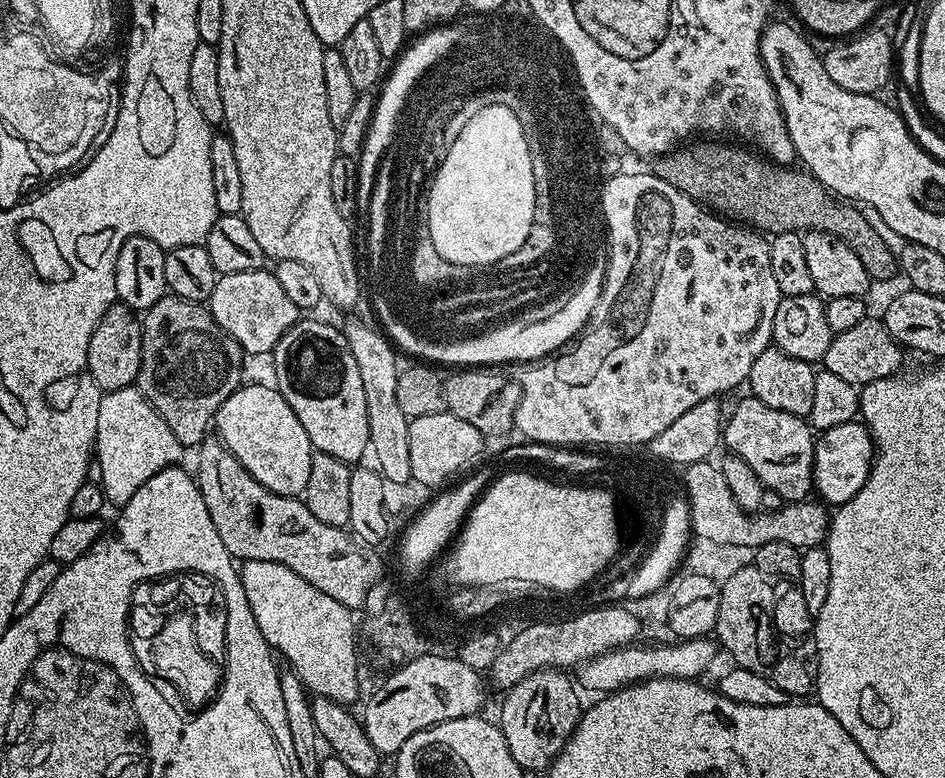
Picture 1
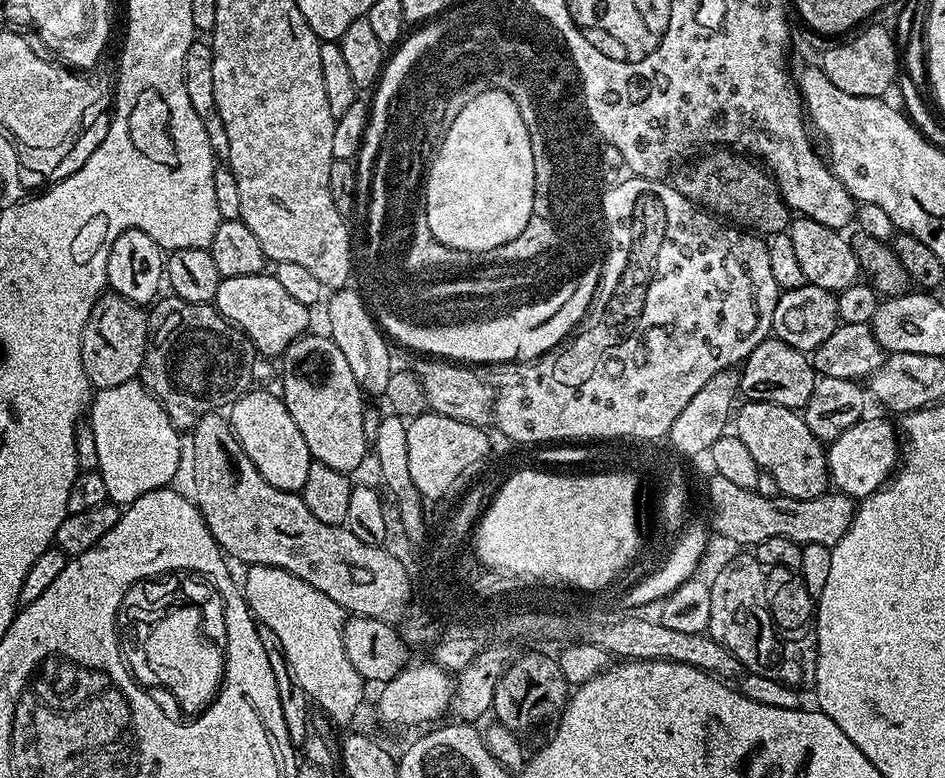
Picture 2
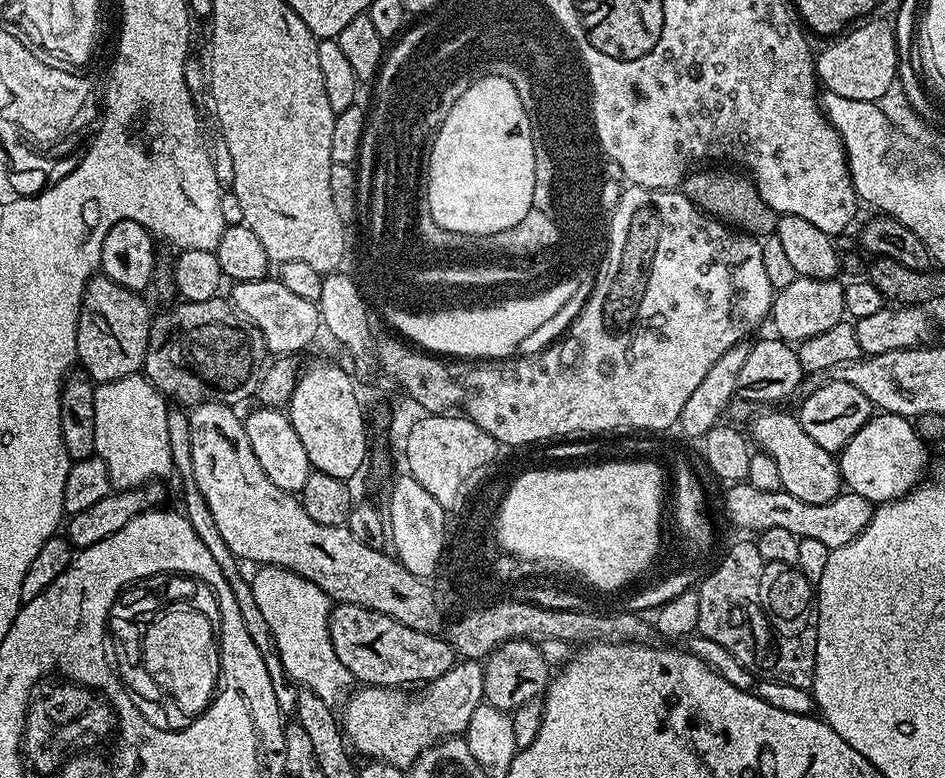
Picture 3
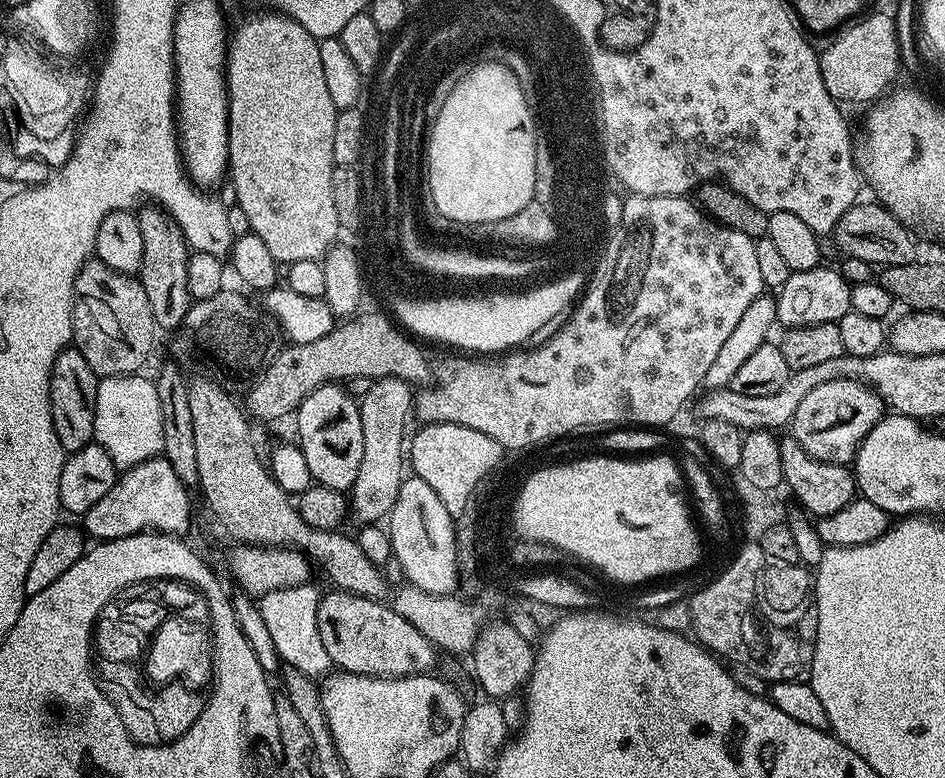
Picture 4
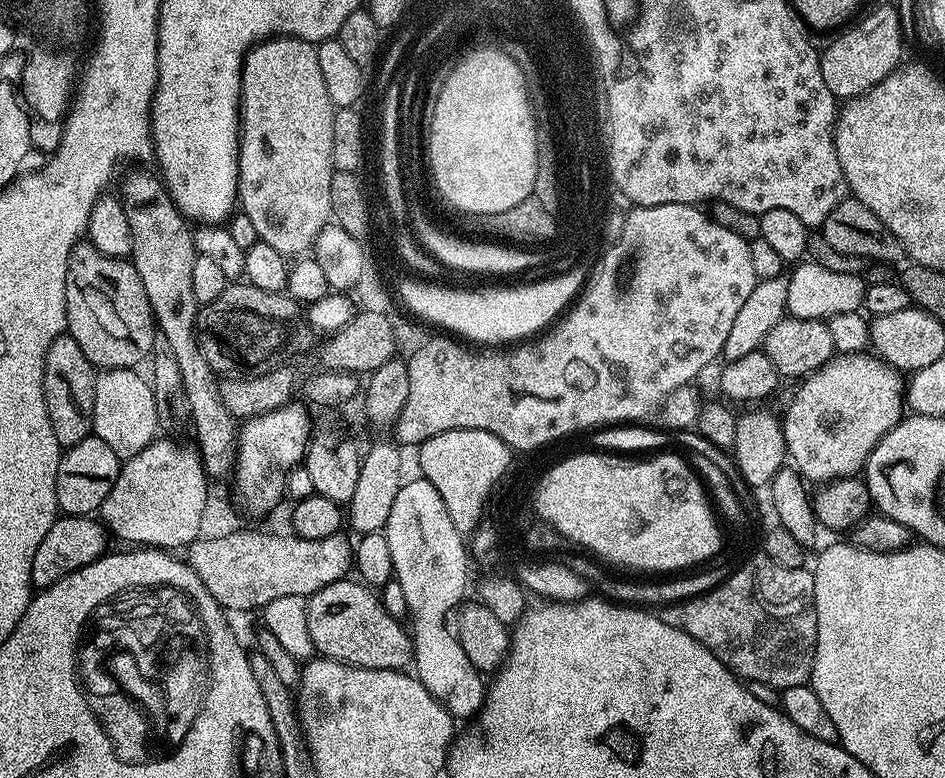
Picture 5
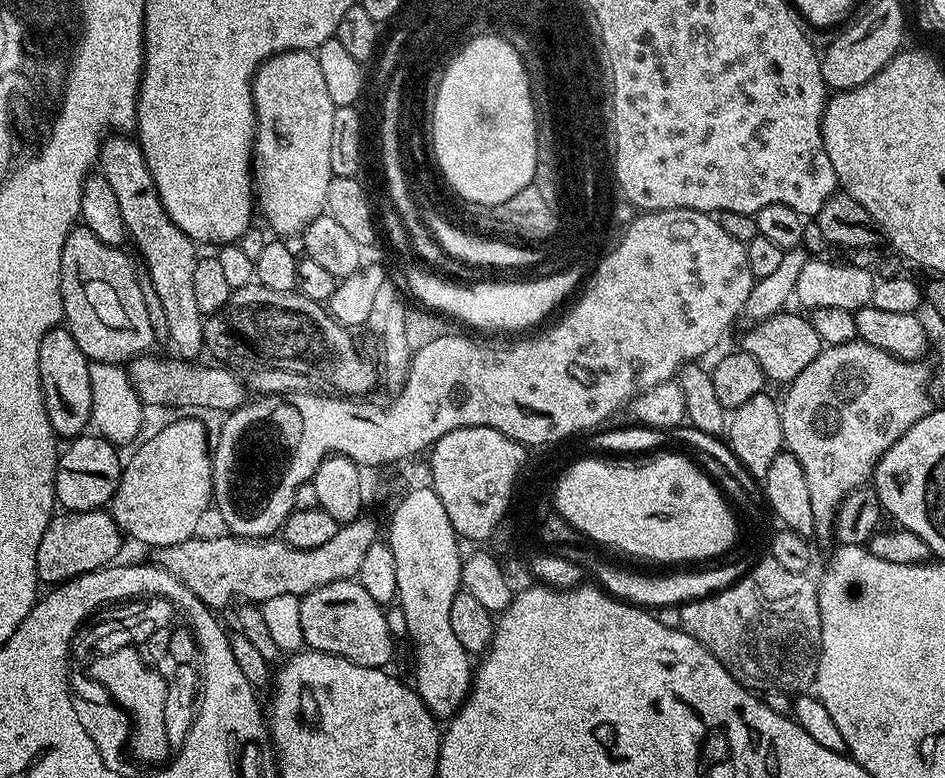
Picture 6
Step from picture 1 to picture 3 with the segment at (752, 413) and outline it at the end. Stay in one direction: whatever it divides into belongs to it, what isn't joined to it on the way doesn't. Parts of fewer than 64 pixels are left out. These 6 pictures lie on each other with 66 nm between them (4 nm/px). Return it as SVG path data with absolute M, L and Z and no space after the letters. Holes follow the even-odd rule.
M764 410L753 415L750 421L750 440L761 453L769 455L778 466L781 478L781 489L794 494L794 498L802 498L807 504L830 502L842 491L840 466L833 453L822 450L806 430L802 430L799 419L788 412L780 410Z

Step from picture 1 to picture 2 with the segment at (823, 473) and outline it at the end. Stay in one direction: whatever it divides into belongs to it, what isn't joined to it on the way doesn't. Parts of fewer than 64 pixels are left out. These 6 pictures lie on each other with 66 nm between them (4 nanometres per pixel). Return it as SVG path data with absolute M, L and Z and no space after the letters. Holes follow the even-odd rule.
M870 416L861 418L854 422L854 426L842 430L842 434L838 434L838 438L830 441L826 448L831 487L853 498L863 498L883 488L897 471L898 461L902 456L902 444L898 439L897 429L895 432L888 420Z

